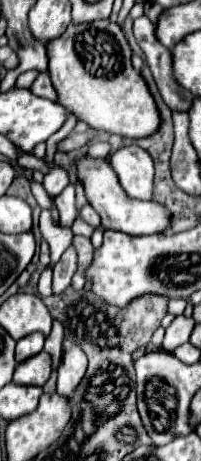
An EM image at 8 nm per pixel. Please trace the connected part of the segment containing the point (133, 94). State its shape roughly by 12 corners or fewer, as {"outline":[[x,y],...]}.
{"outline":[[112,21],[46,43],[58,103],[140,139],[160,113]]}

